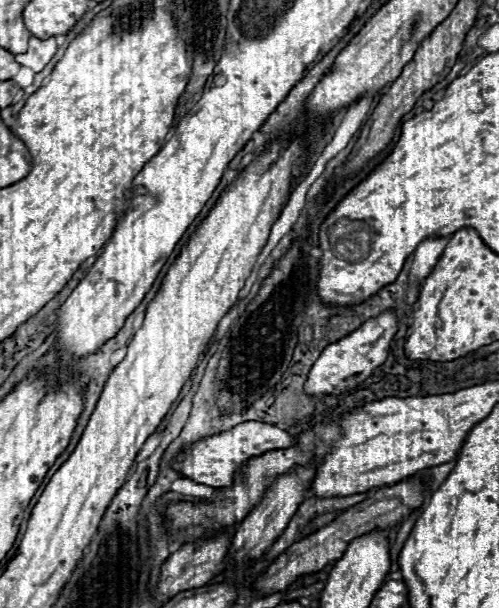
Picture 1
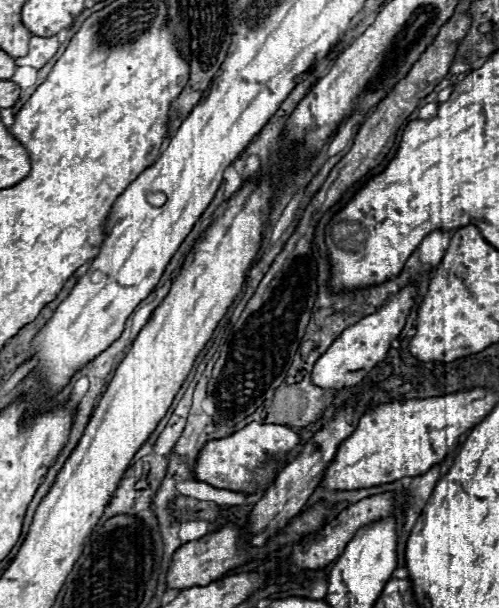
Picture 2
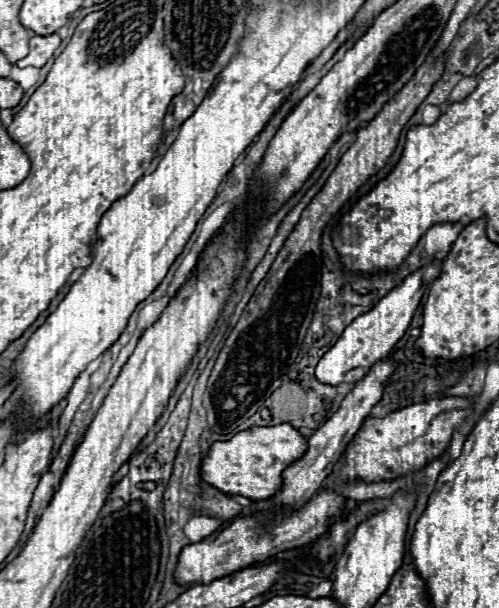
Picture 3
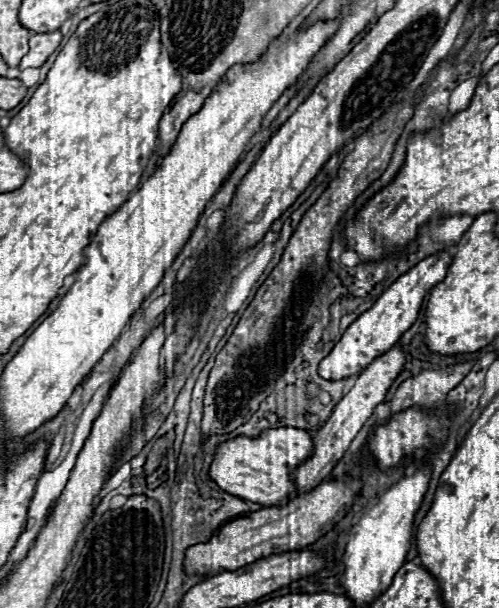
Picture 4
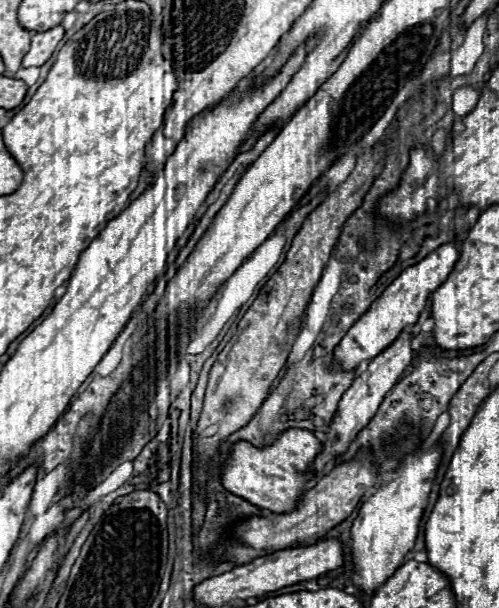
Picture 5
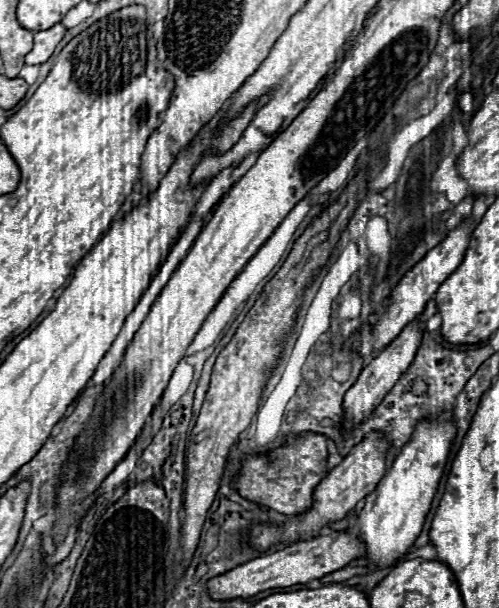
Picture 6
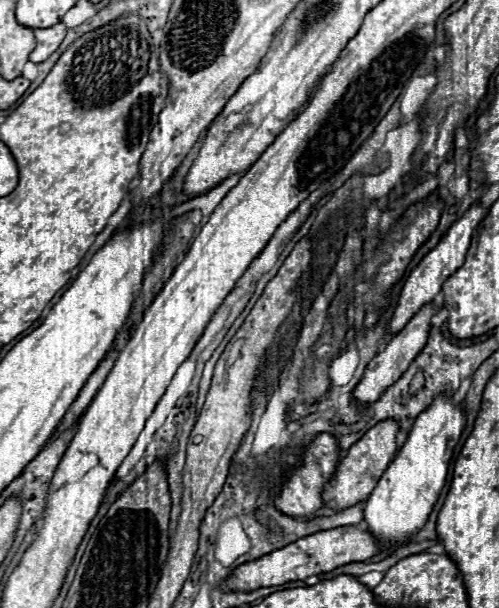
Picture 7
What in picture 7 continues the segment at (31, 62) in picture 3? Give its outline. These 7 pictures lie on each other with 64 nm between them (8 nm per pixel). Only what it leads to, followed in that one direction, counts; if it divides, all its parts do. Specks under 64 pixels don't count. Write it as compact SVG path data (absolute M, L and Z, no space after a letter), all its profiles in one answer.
M62 22L50 26L50 28L36 28L36 48L30 54L30 62L44 62L52 52L58 50L60 42L66 36L66 26Z

